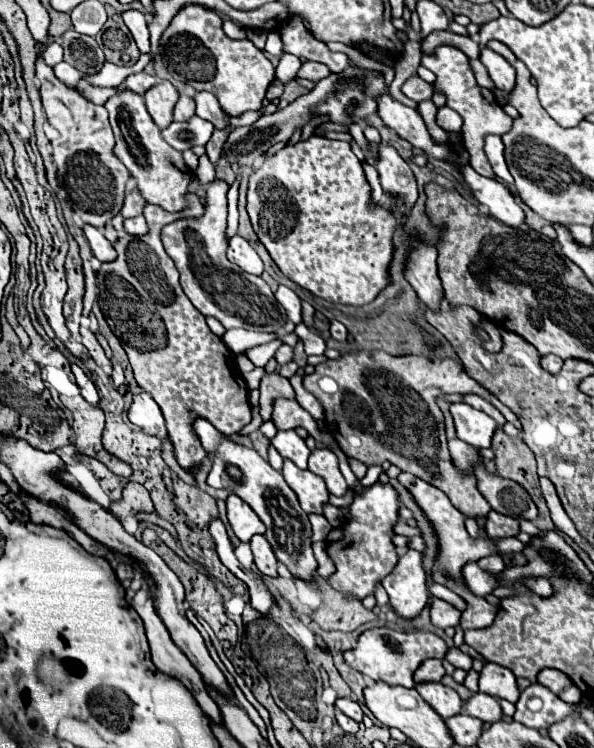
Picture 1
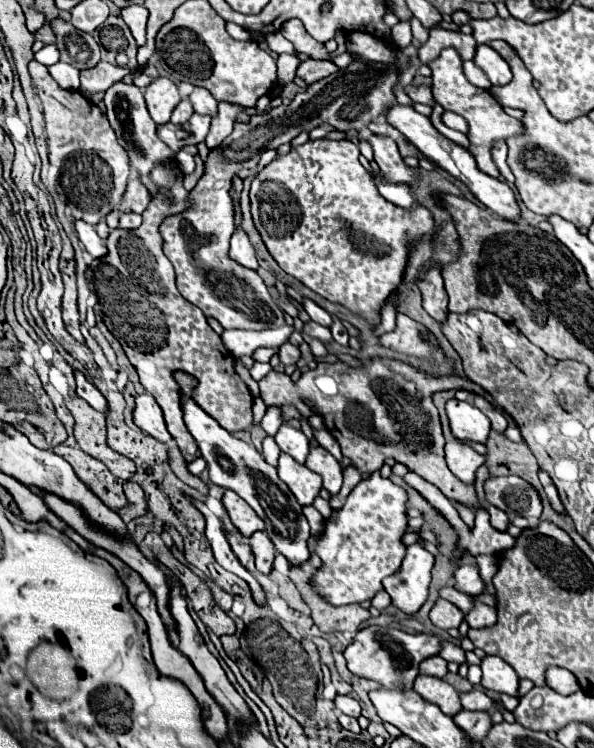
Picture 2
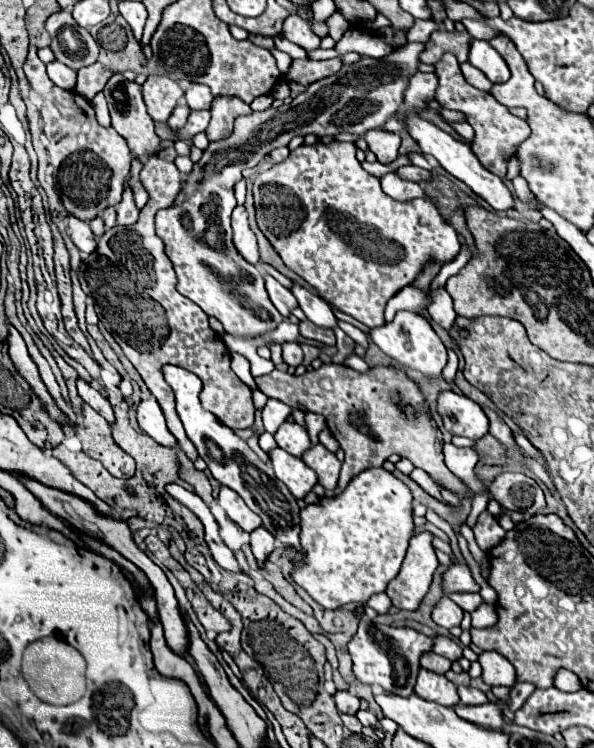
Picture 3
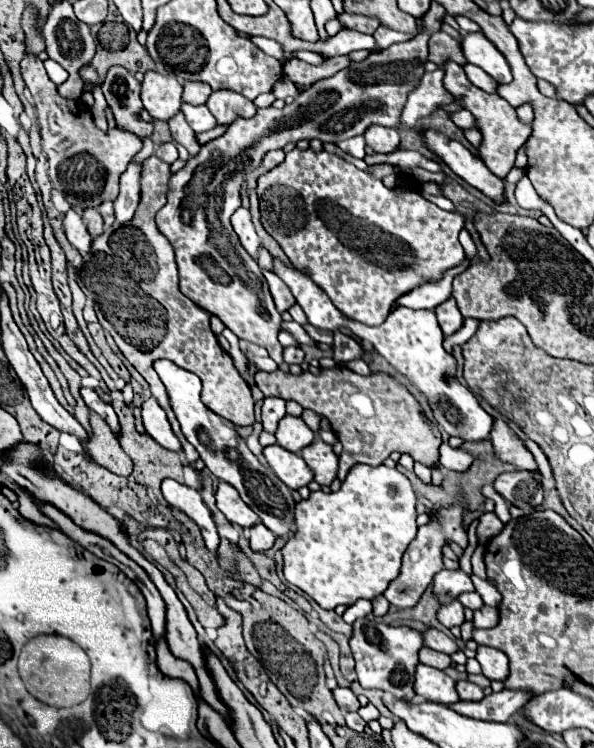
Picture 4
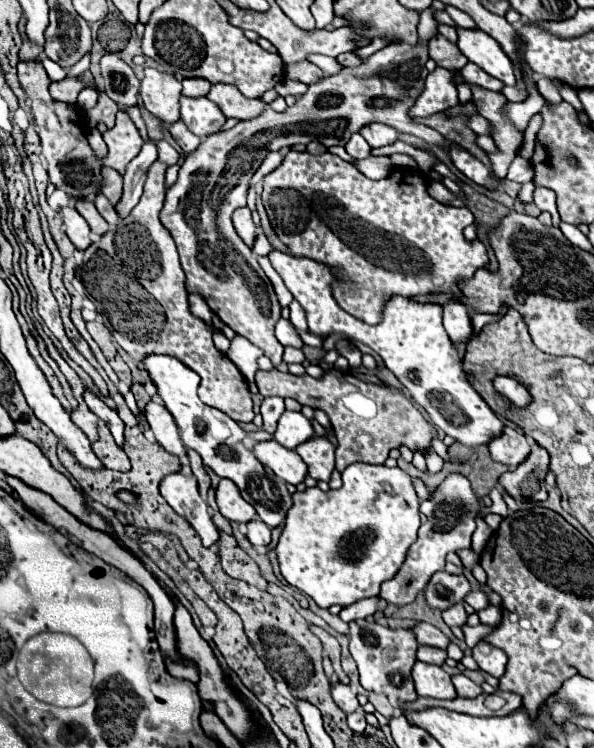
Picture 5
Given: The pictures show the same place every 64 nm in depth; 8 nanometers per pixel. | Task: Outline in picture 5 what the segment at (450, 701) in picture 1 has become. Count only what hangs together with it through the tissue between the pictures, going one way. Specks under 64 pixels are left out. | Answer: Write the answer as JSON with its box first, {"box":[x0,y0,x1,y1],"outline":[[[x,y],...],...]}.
{"box":[412,662,458,700],"outline":[[[416,662],[412,668],[412,678],[416,684],[418,696],[428,696],[438,700],[454,700],[458,696],[454,690],[452,678],[440,666]]]}

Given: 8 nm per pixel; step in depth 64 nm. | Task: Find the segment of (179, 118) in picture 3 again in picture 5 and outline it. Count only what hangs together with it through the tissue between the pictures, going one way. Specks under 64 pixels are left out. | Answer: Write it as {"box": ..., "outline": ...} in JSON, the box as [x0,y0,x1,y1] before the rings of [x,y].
{"box":[168,120,200,152],"outline":[[[182,120],[174,122],[174,126],[170,124],[170,126],[168,126],[168,132],[170,132],[170,136],[176,140],[176,144],[178,144],[184,152],[194,152],[194,150],[198,148],[198,144],[200,144],[200,138],[194,136],[194,134],[186,128],[186,124],[182,124]]]}

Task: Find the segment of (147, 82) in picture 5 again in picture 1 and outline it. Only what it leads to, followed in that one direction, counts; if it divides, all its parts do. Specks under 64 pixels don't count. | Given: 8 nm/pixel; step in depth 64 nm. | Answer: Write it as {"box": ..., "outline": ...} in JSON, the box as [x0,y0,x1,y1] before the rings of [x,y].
{"box":[144,82,178,128],"outline":[[[160,82],[156,86],[152,86],[146,94],[144,94],[144,102],[146,108],[152,116],[152,120],[160,126],[160,128],[168,128],[172,122],[172,110],[174,104],[178,100],[178,90],[170,84],[170,82]]]}

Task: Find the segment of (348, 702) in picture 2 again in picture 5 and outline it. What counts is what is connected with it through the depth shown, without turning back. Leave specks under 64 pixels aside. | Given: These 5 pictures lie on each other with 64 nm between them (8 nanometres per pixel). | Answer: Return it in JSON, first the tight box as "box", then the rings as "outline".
{"box":[332,684,360,714],"outline":[[[334,684],[332,686],[332,698],[334,698],[334,702],[348,714],[348,712],[356,712],[358,708],[360,708],[360,704],[358,704],[358,700],[356,700],[356,694],[352,692],[352,688],[350,686],[346,686],[346,684]]]}

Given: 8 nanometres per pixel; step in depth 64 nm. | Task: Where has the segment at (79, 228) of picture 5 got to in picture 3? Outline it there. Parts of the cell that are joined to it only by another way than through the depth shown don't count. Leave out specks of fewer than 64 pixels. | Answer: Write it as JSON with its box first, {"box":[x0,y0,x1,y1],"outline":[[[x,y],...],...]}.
{"box":[66,216,98,254],"outline":[[[68,216],[68,218],[66,218],[66,226],[70,228],[70,238],[74,240],[74,244],[76,244],[82,252],[86,252],[86,254],[96,252],[98,244],[96,244],[96,240],[94,240],[94,234],[92,234],[88,222],[82,222],[82,220],[74,218],[74,216]]]}

